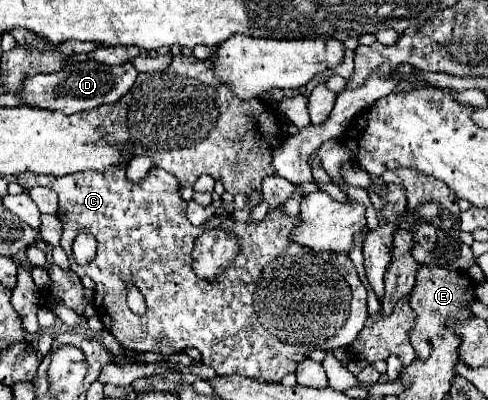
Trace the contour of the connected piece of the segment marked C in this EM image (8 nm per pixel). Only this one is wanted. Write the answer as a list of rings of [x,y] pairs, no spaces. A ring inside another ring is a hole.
[[[127,161],[119,163],[119,165],[111,165],[107,167],[105,171],[81,171],[81,173],[71,173],[71,175],[63,175],[63,177],[53,177],[53,175],[37,175],[37,173],[21,173],[17,177],[17,183],[23,187],[23,189],[31,189],[33,183],[45,183],[45,187],[53,189],[57,195],[59,195],[59,221],[63,223],[63,235],[61,235],[61,247],[65,249],[67,257],[69,257],[69,263],[71,263],[71,269],[79,275],[79,277],[91,277],[97,285],[97,299],[95,301],[95,307],[97,307],[97,313],[99,313],[99,319],[101,323],[105,325],[107,331],[111,331],[115,335],[115,339],[127,347],[127,349],[133,349],[137,353],[155,353],[155,355],[177,355],[189,347],[197,347],[203,355],[203,363],[207,367],[213,367],[217,375],[245,375],[245,377],[253,377],[253,379],[267,379],[267,381],[281,381],[287,373],[295,373],[295,367],[309,357],[309,353],[313,349],[337,349],[337,347],[349,347],[351,341],[355,341],[355,337],[361,333],[363,329],[363,323],[367,319],[367,289],[361,287],[361,279],[357,275],[357,269],[353,265],[353,261],[349,259],[349,255],[345,253],[315,253],[313,249],[307,249],[295,241],[291,241],[291,233],[295,231],[295,225],[299,225],[299,217],[289,217],[281,207],[277,209],[271,209],[263,221],[247,221],[247,223],[241,223],[241,221],[235,221],[233,217],[209,217],[203,225],[191,225],[187,215],[185,215],[185,207],[187,203],[183,201],[181,197],[181,185],[175,177],[171,177],[171,173],[163,171],[163,169],[149,169],[147,171],[147,177],[143,177],[139,183],[133,183],[127,179],[125,175],[125,169],[127,167]],[[211,227],[227,227],[227,229],[233,229],[237,235],[239,235],[239,243],[241,243],[241,251],[235,259],[235,265],[229,267],[229,275],[221,277],[219,281],[201,281],[193,271],[191,271],[191,249],[193,249],[193,241],[195,237],[205,231],[205,229],[211,229]],[[79,233],[91,233],[95,239],[97,239],[97,257],[89,263],[89,265],[77,265],[75,259],[73,259],[73,253],[71,253],[71,243],[75,239],[75,235]],[[127,285],[135,285],[143,297],[145,297],[145,303],[147,303],[147,313],[145,315],[133,315],[131,309],[127,307]]]

